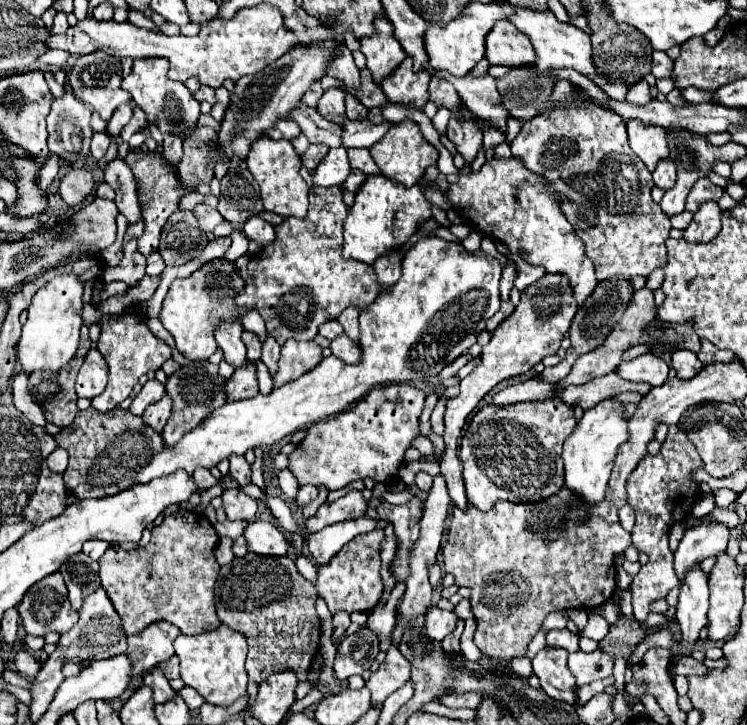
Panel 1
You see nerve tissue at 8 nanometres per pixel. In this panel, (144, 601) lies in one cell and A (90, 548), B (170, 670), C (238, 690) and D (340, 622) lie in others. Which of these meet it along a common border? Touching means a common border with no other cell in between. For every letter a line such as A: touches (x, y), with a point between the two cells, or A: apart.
A: touches (104, 552)
B: apart
C: touches (202, 632)
D: apart

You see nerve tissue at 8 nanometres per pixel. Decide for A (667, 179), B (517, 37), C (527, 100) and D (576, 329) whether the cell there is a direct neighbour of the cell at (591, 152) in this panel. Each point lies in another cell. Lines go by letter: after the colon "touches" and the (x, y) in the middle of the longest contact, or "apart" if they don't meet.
A: touches (652, 179)
B: apart
C: touches (547, 102)
D: touches (613, 280)

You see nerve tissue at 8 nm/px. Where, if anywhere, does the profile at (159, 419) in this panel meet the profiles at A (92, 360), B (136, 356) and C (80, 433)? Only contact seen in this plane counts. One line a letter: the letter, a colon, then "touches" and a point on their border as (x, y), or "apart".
A: apart
B: apart
C: touches (150, 426)

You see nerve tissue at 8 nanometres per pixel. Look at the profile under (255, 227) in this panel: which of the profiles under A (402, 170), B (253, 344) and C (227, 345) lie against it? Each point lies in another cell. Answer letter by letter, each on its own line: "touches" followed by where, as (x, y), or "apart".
A: apart
B: apart
C: apart

